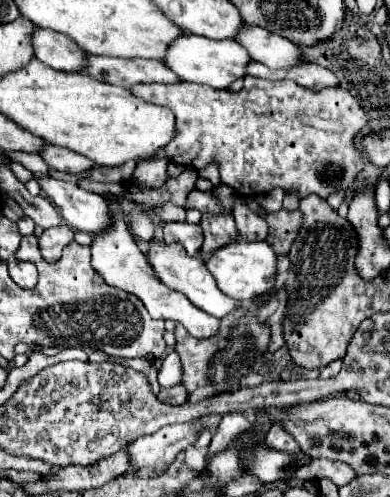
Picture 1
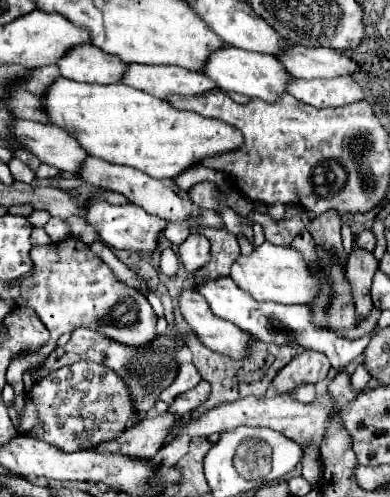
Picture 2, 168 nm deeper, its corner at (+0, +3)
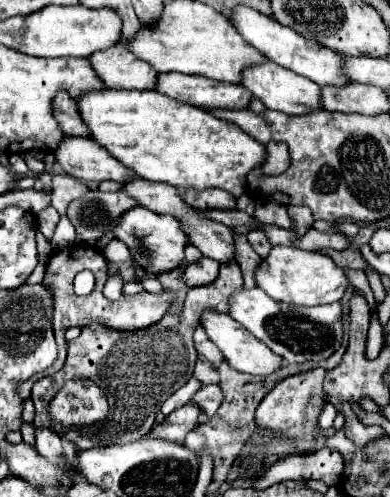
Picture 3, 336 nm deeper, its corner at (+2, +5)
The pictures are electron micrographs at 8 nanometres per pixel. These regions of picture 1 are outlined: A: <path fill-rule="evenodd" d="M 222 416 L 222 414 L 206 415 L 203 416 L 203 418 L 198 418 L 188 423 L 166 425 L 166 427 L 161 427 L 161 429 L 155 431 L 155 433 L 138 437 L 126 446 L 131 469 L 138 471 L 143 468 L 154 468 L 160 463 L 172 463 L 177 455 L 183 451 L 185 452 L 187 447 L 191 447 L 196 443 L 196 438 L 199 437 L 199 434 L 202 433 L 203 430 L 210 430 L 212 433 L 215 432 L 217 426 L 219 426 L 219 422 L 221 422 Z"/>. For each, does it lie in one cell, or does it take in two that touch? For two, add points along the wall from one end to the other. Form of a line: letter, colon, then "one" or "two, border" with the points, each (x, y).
A: one

